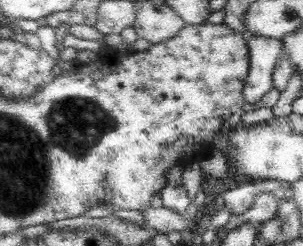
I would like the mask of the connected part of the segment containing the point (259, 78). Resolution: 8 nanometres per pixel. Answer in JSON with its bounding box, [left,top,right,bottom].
[243,36,282,103]

